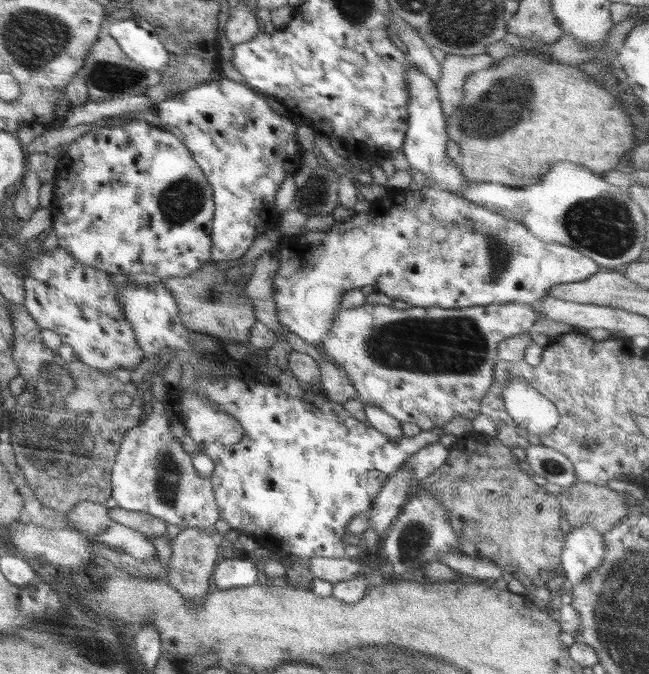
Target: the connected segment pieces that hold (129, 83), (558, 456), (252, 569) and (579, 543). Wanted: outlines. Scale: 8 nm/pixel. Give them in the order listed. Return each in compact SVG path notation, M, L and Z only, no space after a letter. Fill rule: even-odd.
M103 29L97 41L90 46L90 52L76 76L86 82L86 90L90 94L90 100L94 100L94 102L116 100L124 94L144 95L150 84L159 84L158 82L162 80L162 75L151 72L151 70L146 71L142 66L132 63L125 56L125 52L120 48L117 40L114 40L106 29ZM136 68L138 68L138 72L136 72Z
M535 445L526 448L527 461L530 463L528 467L529 473L535 479L544 480L548 483L558 484L560 486L572 486L577 483L577 477L574 473L574 466L568 457L564 456L562 452L549 448L548 446Z
M252 559L220 560L215 566L212 585L218 589L250 586L257 582L258 572L260 570Z
M588 523L565 534L561 565L572 586L582 583L602 563L604 551L603 536Z

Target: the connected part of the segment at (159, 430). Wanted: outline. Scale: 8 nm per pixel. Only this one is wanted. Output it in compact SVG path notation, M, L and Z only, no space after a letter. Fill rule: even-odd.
M154 400L153 406L149 408L146 420L142 420L135 428L128 430L123 435L110 478L112 483L111 497L116 500L116 504L120 508L144 511L174 524L180 530L198 528L208 531L219 519L220 510L218 510L211 482L200 478L191 459L190 455L181 446L180 440L172 434L163 404Z

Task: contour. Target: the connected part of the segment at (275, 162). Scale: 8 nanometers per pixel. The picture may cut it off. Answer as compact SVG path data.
M228 77L208 80L180 95L172 96L158 104L155 113L160 121L159 126L169 130L188 148L192 158L206 174L208 184L212 186L215 203L210 233L212 259L229 261L241 258L261 233L266 234L268 230L279 228L282 213L276 210L276 192L284 178L295 176L302 168L305 152L296 139L298 126L289 114L277 113L253 87Z

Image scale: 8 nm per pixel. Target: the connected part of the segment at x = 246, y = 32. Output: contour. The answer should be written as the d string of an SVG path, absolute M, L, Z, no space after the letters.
M240 5L230 9L230 16L224 26L226 40L236 46L250 42L258 33L258 18L256 9L251 10L248 6Z

